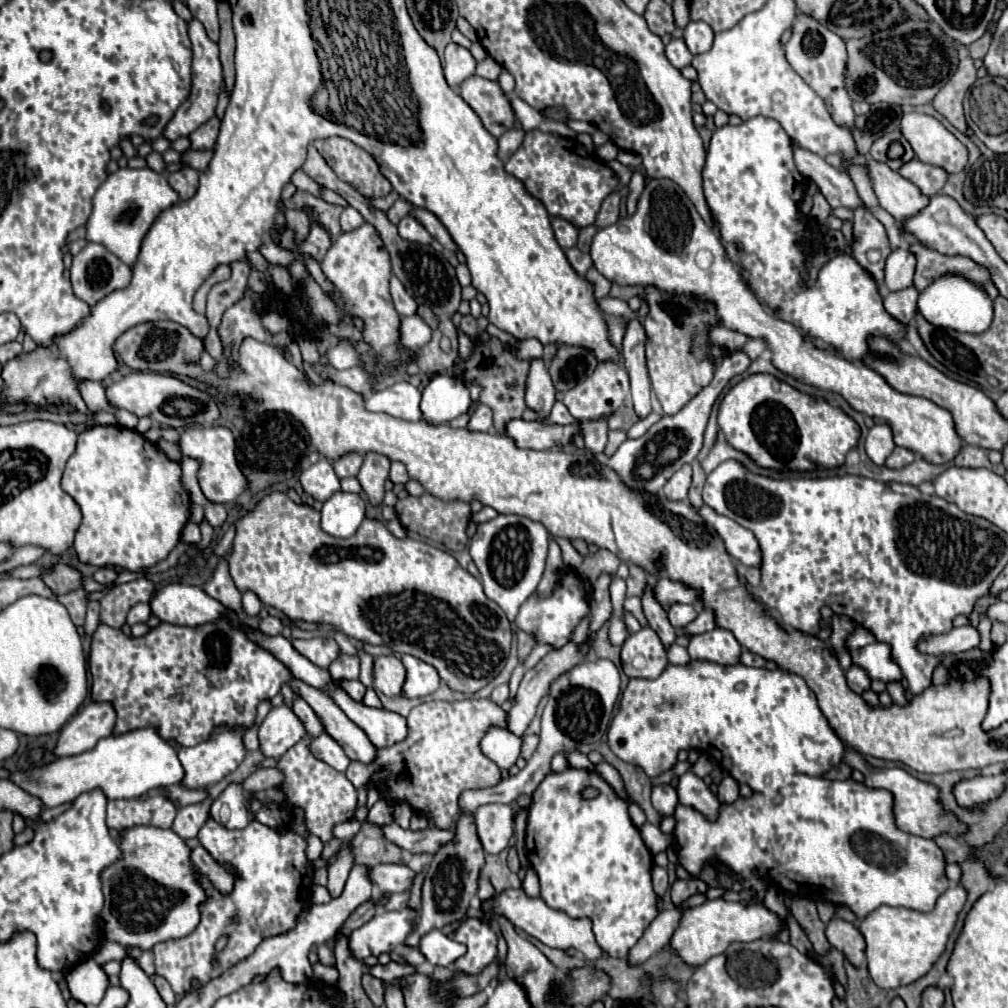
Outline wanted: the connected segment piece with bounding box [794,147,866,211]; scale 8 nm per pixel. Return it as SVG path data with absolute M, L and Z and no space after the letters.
M794 147L794 159L798 171L818 185L820 193L826 197L830 207L846 207L852 211L858 207L866 207L864 201L858 197L848 173L842 173L840 169L828 165L822 157L806 149Z

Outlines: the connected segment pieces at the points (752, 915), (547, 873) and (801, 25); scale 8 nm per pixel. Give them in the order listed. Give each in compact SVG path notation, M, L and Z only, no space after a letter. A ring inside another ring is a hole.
M714 899L702 903L700 907L686 909L668 945L688 967L700 967L710 957L724 953L726 947L734 941L756 941L760 937L768 937L776 933L778 929L780 929L780 919L774 913L770 913L764 905L746 907L742 903Z
M568 767L562 773L548 773L544 777L532 793L532 803L528 807L526 853L540 877L542 899L546 905L554 905L554 909L562 909L570 917L590 917L598 947L614 959L624 959L648 925L658 917L656 893L650 879L650 851L628 815L628 803L618 797L596 771ZM594 781L598 781L600 795L596 799L582 799L582 787L594 785Z
M796 17L794 25L792 25L792 37L784 47L786 51L786 59L792 65L792 69L824 99L832 119L836 123L842 123L850 129L854 129L854 111L852 111L852 99L848 97L846 89L844 89L844 65L846 65L846 47L844 41L832 33L830 29L826 29L824 25L820 25L818 21L814 21L814 17Z

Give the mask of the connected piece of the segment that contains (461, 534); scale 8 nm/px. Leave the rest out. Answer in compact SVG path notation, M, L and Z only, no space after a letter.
M424 493L420 497L408 495L406 499L400 499L396 503L396 513L398 513L398 519L404 525L404 529L416 531L422 537L438 541L438 543L446 545L446 549L450 549L450 551L462 551L468 545L466 527L470 521L470 505L466 501L458 501L458 499L456 501L442 501L430 493Z

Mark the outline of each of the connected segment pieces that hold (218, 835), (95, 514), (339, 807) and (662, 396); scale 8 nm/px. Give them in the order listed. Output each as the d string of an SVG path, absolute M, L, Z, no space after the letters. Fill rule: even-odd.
M208 819L198 833L202 847L228 871L234 867L238 877L234 877L234 887L228 895L220 893L206 875L198 877L206 893L206 901L198 907L200 929L196 927L184 939L170 939L154 945L156 973L166 977L176 995L186 995L194 983L206 985L210 979L222 975L226 969L234 967L254 953L254 949L268 937L276 937L294 929L300 913L310 907L310 883L312 883L312 863L306 857L306 837L294 829L274 829L252 819L248 827L232 831ZM228 937L226 947L216 955L216 941ZM218 959L214 967L212 961Z
M94 425L90 429L82 431L78 435L76 451L68 459L68 465L66 465L66 471L64 471L64 477L62 477L62 489L78 503L78 507L82 511L82 523L80 523L80 527L76 531L76 539L74 539L76 555L78 555L78 559L82 563L88 563L88 565L94 565L94 567L120 567L120 569L128 569L128 571L138 571L138 569L144 569L144 567L152 567L158 561L164 561L168 557L168 553L178 545L180 535L182 535L182 529L184 529L184 525L190 519L190 505L192 505L192 501L190 501L188 491L182 485L182 469L180 469L180 463L178 461L172 461L156 443L148 441L142 433L138 433L134 429L126 429L126 427Z
M310 737L302 739L298 745L288 749L282 755L282 759L278 761L278 767L286 775L282 791L286 793L286 805L304 809L304 819L306 819L308 831L312 835L318 835L322 841L328 841L328 839L332 839L332 827L354 815L358 793L356 793L354 785L346 779L344 773L332 769L324 761L318 761L308 751L308 743L310 743Z
M648 285L644 289L644 301L648 305L648 313L644 317L644 329L648 337L648 373L664 413L672 415L680 411L702 387L706 387L712 381L716 365L710 365L710 361L706 361L706 357L712 357L710 331L716 325L722 325L722 321L718 317L716 305L708 299L698 301L690 295L662 293L658 289L650 289Z

